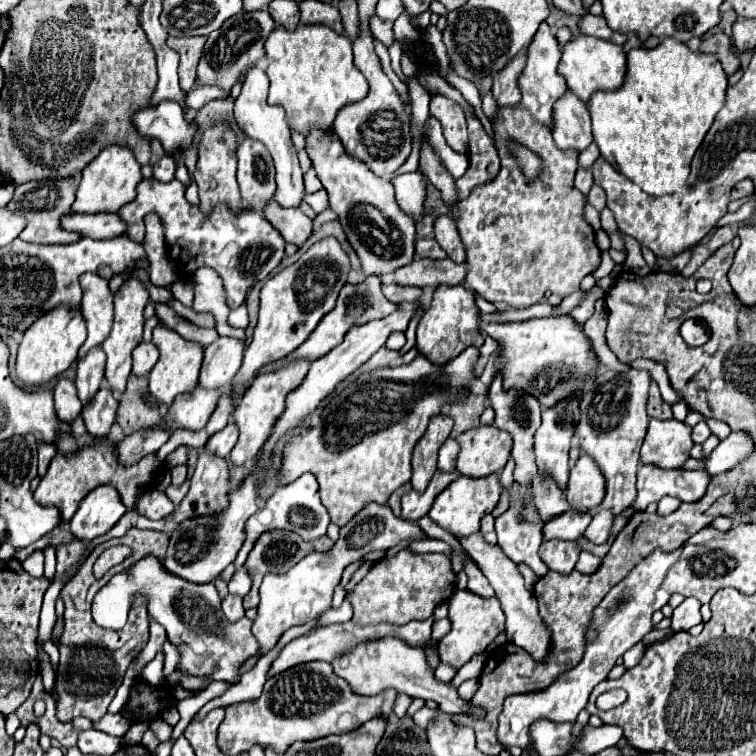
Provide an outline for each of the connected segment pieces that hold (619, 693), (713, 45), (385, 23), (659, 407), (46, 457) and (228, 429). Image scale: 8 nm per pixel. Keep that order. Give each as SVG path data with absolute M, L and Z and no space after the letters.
M613 689L609 691L607 694L601 694L598 696L596 700L596 705L601 710L610 710L613 709L627 699L627 693L622 689Z
M723 32L713 34L711 38L703 40L699 50L701 50L703 54L713 54L713 56L717 56L717 58L721 60L727 76L731 76L731 74L733 74L735 70L739 70L739 66L741 66L741 64L739 64L739 58L737 58L737 54L735 54L735 50L733 50L733 46L731 46L729 36L725 36Z
M375 14L369 20L369 28L375 36L375 40L381 40L385 46L391 46L395 42L393 38L393 22L391 20L379 20Z
M651 382L651 392L649 392L647 412L649 412L651 418L657 418L657 420L669 420L669 418L673 418L673 414L671 414L671 406L669 406L667 402L663 402L663 398L661 398L659 388L655 386L655 382Z
M41 442L41 444L39 444L39 476L45 476L47 466L49 466L51 458L53 458L55 454L57 454L55 444L47 444L47 442Z
M231 418L229 424L227 424L221 432L217 432L217 434L213 434L213 436L209 438L209 442L207 442L205 448L207 448L207 452L211 452L211 454L217 454L217 456L227 458L229 452L233 450L233 446L235 446L237 438L239 438L239 430L237 430L237 426L235 426L235 422L233 422L233 418Z

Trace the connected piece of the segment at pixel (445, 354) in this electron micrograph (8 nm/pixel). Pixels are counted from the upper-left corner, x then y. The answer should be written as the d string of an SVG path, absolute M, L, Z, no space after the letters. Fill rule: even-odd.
M439 286L433 294L431 306L425 310L417 324L415 348L419 354L427 356L429 362L447 364L467 346L483 346L483 336L479 334L479 308L475 306L473 292L465 290L463 286Z

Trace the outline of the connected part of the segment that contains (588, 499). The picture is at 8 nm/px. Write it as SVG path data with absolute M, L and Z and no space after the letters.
M581 454L577 464L571 468L567 484L567 500L575 510L589 512L601 504L605 496L605 478L591 456Z

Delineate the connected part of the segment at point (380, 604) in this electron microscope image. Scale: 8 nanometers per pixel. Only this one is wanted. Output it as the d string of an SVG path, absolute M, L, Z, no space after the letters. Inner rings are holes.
M401 550L395 556L373 564L347 598L355 610L353 620L357 624L389 622L403 626L411 620L427 620L433 616L433 610L453 596L455 584L457 574L453 572L447 554L411 554L409 550Z

